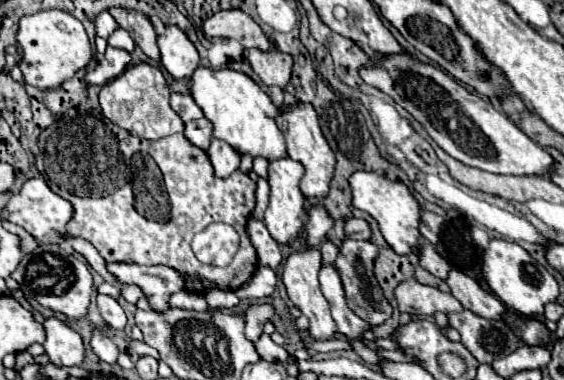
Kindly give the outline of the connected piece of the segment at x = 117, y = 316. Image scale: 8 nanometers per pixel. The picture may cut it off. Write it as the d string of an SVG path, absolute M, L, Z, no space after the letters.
M98 295L98 309L100 309L104 321L108 323L108 327L112 327L112 329L124 329L124 325L126 325L126 313L118 305L118 301L114 301L108 295Z

